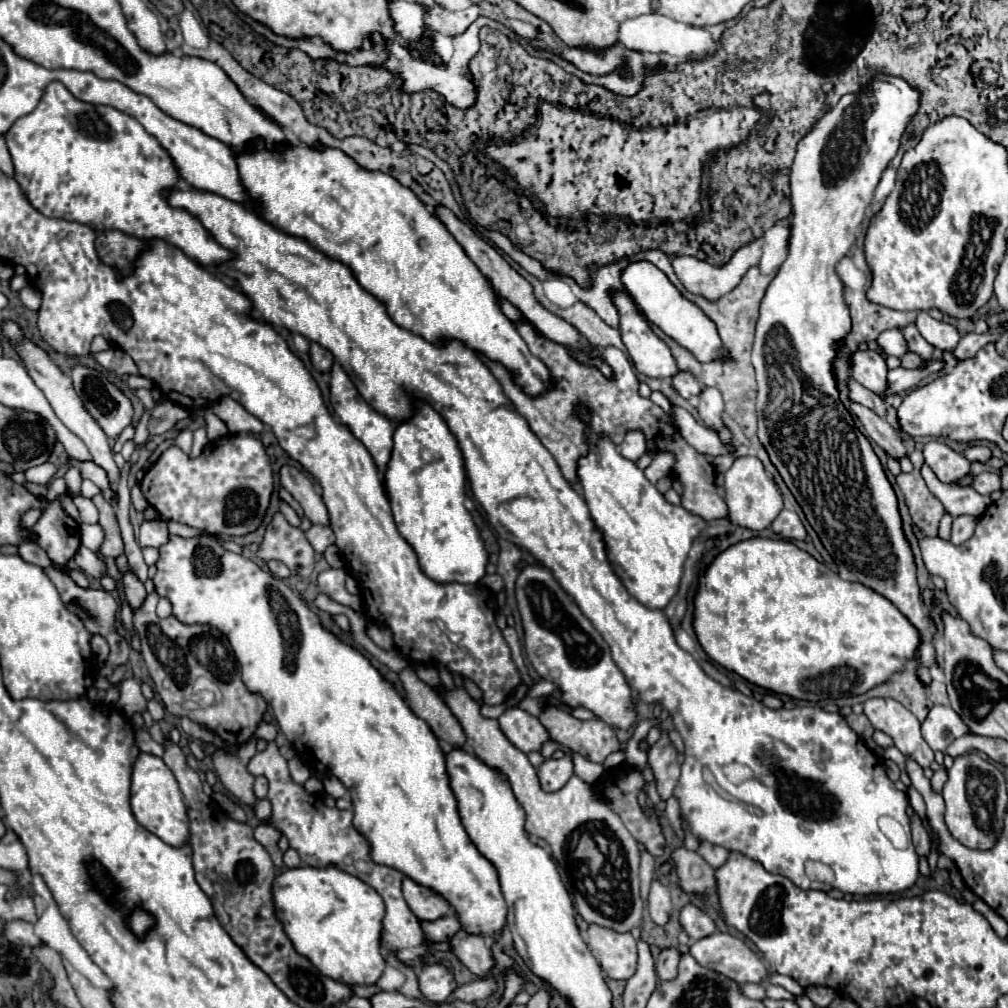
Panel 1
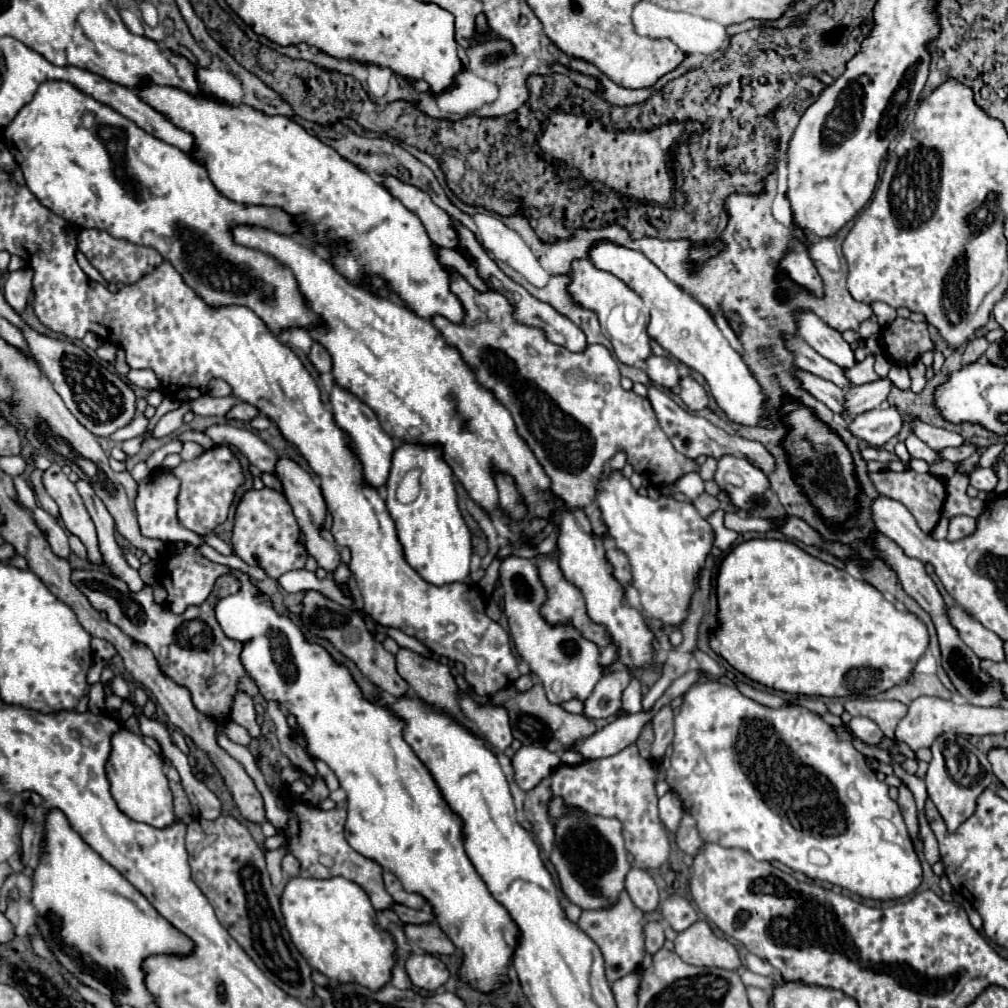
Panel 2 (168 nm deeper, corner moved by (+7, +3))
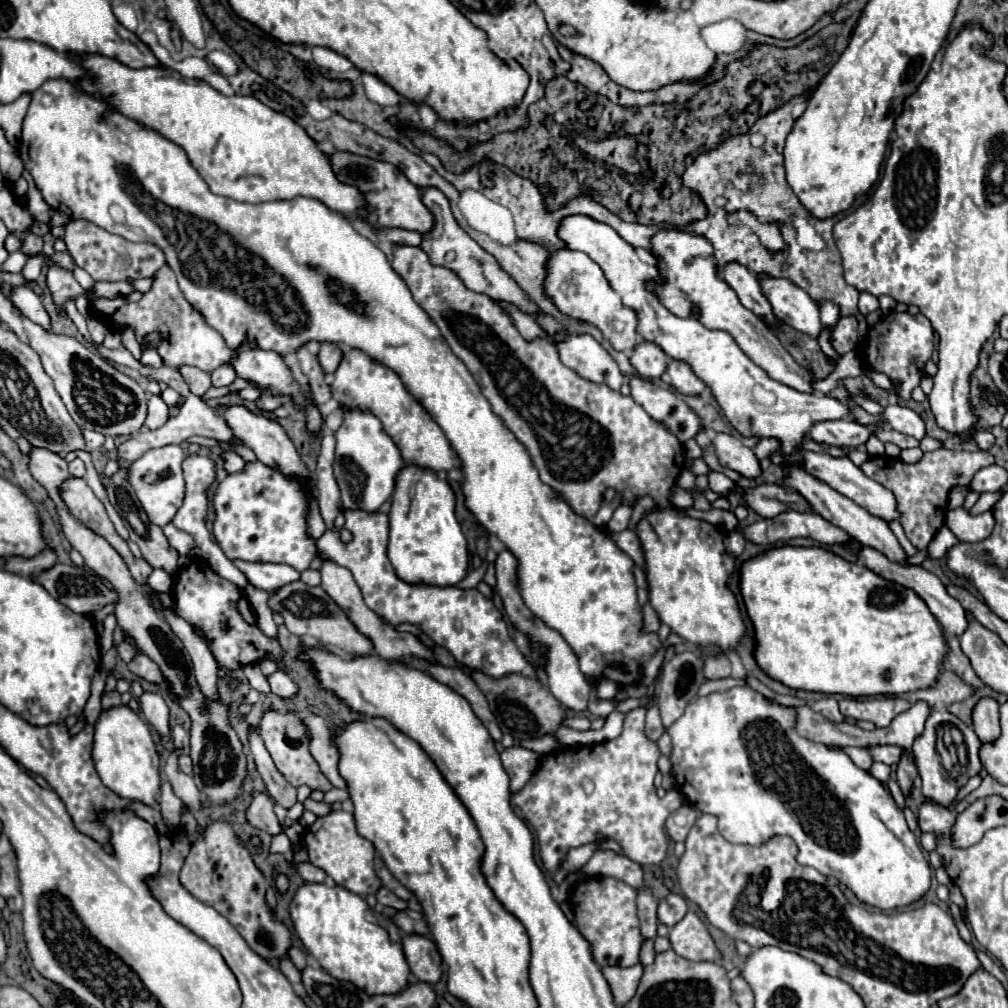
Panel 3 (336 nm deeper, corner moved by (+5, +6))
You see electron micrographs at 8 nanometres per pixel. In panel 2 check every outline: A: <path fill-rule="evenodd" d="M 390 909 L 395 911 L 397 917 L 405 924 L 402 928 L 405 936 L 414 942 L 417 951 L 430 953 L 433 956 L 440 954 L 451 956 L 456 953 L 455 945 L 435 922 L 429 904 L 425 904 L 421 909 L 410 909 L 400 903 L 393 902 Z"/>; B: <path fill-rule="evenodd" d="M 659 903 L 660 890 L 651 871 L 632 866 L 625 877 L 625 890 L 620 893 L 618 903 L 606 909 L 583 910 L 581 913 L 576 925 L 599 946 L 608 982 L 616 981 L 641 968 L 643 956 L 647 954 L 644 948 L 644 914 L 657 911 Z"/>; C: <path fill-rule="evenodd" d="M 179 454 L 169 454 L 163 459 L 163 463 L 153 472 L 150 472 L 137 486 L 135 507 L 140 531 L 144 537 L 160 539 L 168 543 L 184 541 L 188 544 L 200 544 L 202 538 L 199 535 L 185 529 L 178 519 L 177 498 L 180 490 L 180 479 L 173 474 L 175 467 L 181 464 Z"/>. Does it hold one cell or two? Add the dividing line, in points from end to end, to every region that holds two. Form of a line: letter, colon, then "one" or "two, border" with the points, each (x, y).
A: two, border (434, 920), (420, 924), (405, 924)
B: two, border (625, 889), (630, 900), (644, 913)
C: one

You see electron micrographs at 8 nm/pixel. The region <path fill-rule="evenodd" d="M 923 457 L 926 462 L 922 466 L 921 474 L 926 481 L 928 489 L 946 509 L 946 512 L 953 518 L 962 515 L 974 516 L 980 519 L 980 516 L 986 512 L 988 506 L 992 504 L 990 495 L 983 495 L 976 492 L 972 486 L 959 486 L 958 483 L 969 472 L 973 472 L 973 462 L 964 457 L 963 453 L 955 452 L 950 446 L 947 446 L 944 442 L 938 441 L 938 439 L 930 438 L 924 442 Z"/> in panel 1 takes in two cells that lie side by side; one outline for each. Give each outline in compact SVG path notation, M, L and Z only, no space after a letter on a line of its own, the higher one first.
M930 438L924 442L923 457L940 482L959 486L958 483L969 472L973 472L973 462L963 453L955 452L950 446L938 439Z
M926 463L922 466L921 474L930 492L942 502L946 512L953 518L970 515L980 519L992 504L990 495L976 492L972 486L954 486L940 482Z

